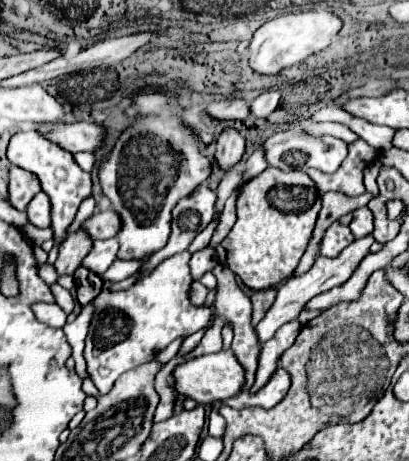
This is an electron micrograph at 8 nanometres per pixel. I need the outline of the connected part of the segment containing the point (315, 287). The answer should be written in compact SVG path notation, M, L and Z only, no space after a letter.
M367 236L367 238L359 238L355 240L351 246L347 246L337 258L327 258L327 256L317 256L315 258L315 264L311 266L309 272L297 276L297 278L289 278L287 282L283 282L279 286L279 292L277 292L277 300L275 304L269 308L267 316L255 326L255 332L259 334L259 342L267 342L275 336L275 332L279 330L279 326L283 326L285 322L291 322L299 316L299 312L303 310L305 302L309 302L313 296L321 294L321 292L327 292L331 290L333 286L341 286L355 270L355 266L369 254L369 246L373 244L373 236Z

